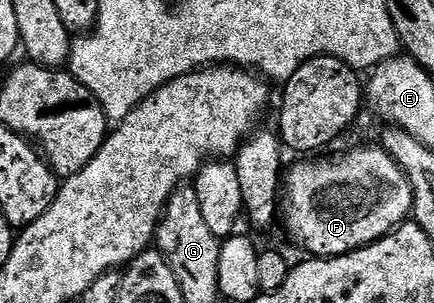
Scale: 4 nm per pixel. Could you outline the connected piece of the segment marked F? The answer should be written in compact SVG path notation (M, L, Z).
M381 145L366 146L363 150L350 150L331 162L298 160L284 174L284 222L286 230L315 258L335 258L351 254L361 246L370 246L411 217L414 193L404 171L392 160Z

